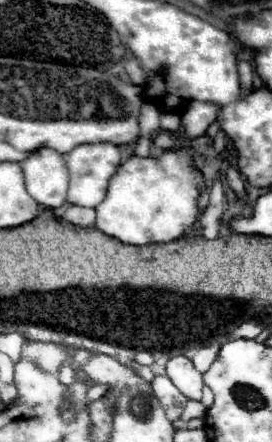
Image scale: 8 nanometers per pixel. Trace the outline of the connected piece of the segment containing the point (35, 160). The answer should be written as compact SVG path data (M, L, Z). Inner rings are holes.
M42 148L20 162L28 194L42 206L58 208L66 202L68 168L64 156L52 148Z

